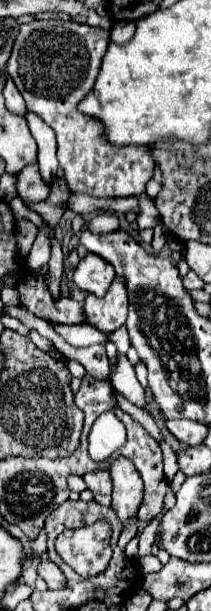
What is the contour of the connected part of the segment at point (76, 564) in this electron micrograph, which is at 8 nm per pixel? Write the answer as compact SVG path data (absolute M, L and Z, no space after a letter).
M106 520L58 536L56 550L80 576L94 576L108 566L113 555L110 546L111 525Z

